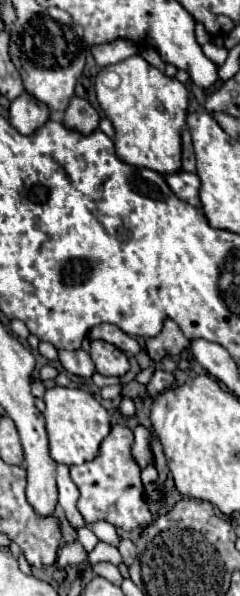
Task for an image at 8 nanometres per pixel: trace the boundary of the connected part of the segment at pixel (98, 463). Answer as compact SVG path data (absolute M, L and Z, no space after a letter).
M113 425L113 431L107 435L105 443L101 443L97 459L83 463L79 467L69 467L71 479L81 491L77 509L87 523L103 519L115 527L131 531L135 527L147 527L153 521L145 501L141 467L131 459L131 443L133 443L133 431L127 429L125 425Z

